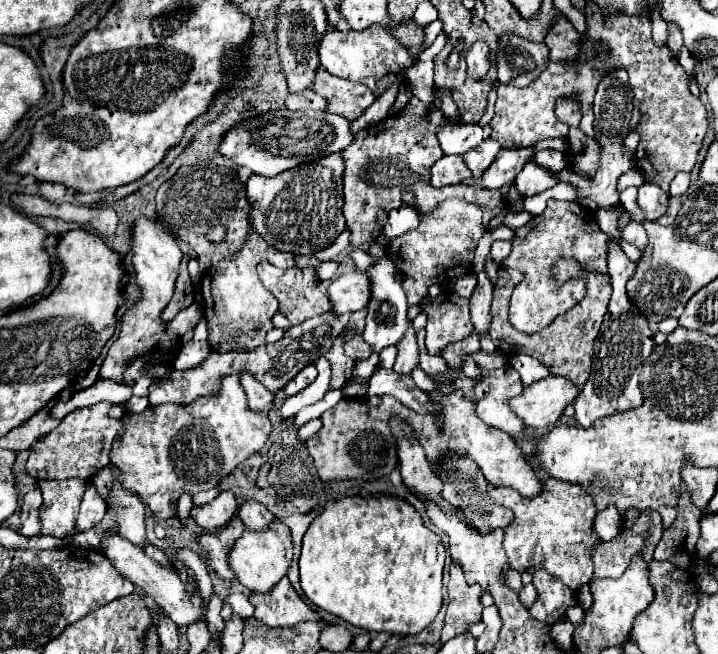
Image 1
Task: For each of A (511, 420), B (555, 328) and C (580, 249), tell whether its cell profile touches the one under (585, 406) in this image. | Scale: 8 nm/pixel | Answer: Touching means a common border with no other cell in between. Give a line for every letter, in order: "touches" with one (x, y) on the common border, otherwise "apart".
A: apart
B: touches (599, 329)
C: touches (607, 254)

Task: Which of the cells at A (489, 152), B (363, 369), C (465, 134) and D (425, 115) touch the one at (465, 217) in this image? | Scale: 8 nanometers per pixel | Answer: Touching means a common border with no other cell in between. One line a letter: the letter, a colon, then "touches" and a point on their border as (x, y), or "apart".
A: apart
B: touches (404, 291)
C: apart
D: touches (464, 200)

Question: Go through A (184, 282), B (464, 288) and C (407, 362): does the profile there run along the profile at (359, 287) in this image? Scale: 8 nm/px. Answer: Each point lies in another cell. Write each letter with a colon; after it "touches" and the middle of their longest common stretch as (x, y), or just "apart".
A: apart
B: apart
C: apart

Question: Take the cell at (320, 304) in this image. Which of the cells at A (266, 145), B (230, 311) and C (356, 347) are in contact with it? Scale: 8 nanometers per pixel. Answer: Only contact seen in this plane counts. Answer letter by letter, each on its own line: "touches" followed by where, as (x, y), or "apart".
A: apart
B: touches (263, 284)
C: apart

